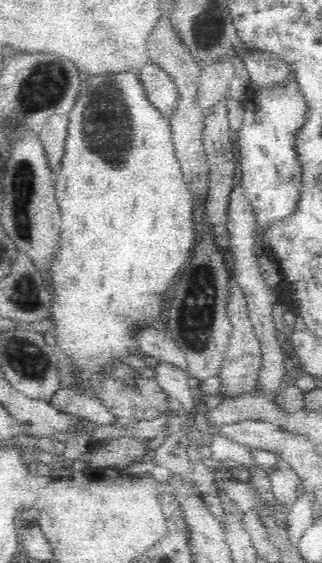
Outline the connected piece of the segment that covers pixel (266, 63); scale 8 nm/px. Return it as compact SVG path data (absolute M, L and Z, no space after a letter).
M244 46L240 57L250 75L251 88L259 89L271 84L280 84L291 76L291 64L265 50Z

